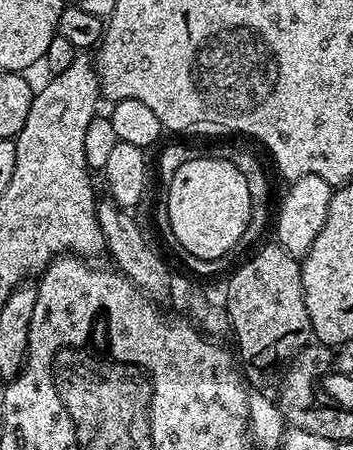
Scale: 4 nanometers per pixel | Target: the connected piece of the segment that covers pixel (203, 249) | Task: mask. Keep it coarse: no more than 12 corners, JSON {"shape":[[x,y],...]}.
{"shape":[[191,159],[165,185],[172,238],[218,261],[251,218],[233,163]]}

